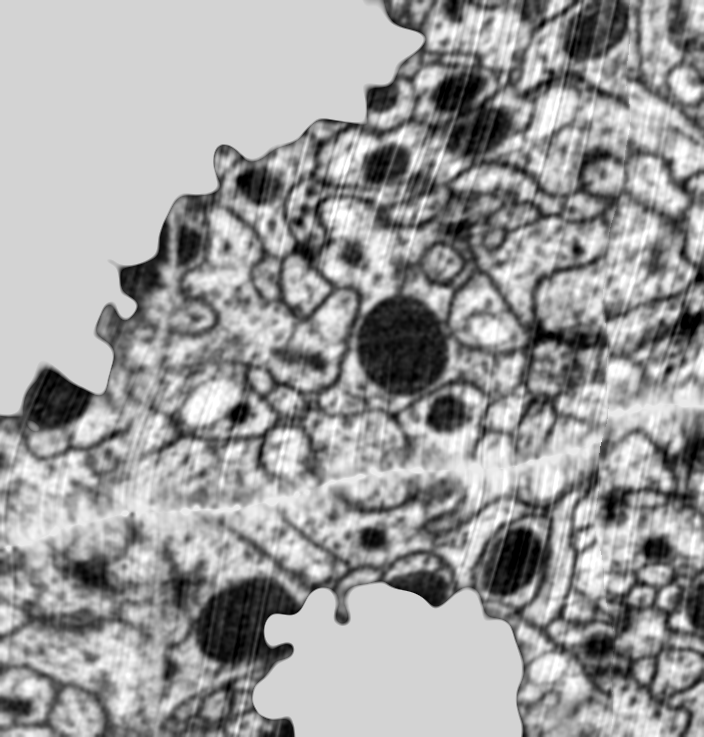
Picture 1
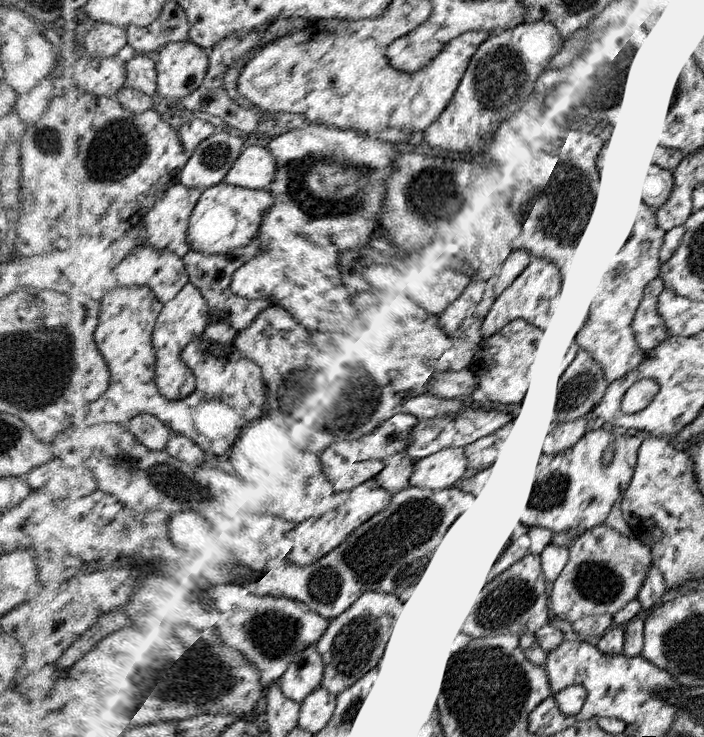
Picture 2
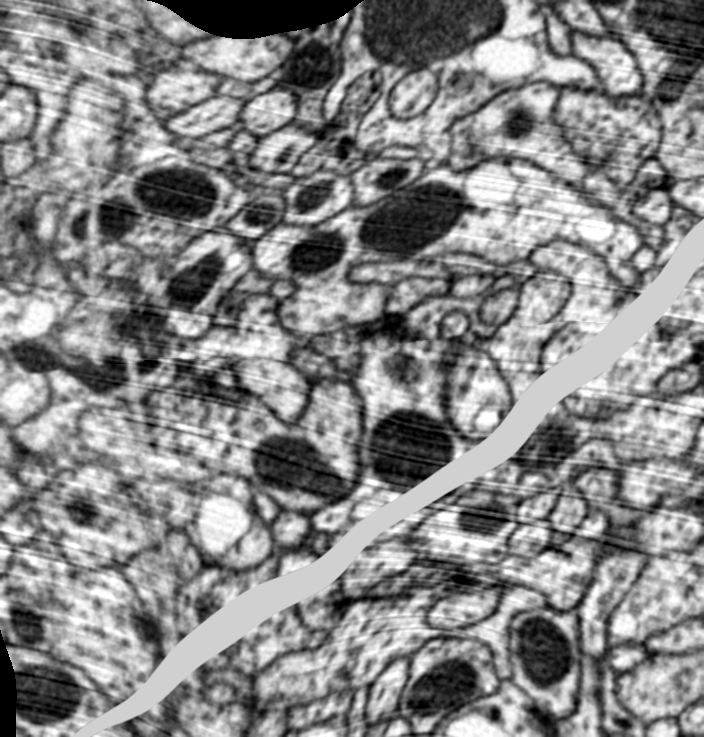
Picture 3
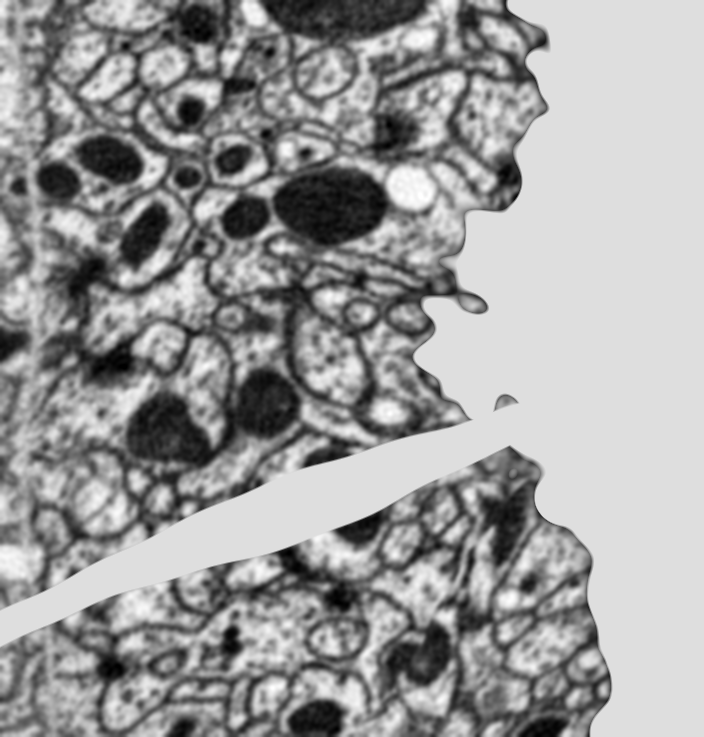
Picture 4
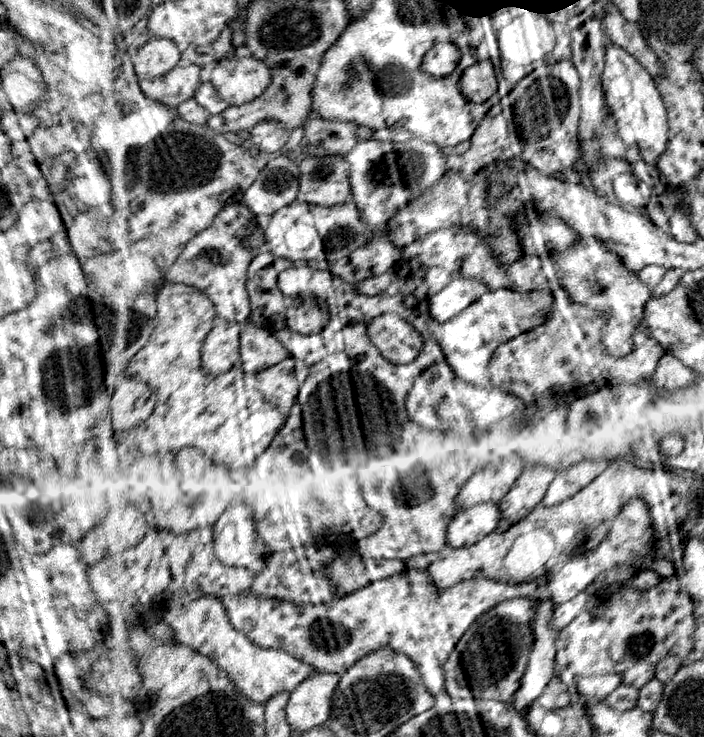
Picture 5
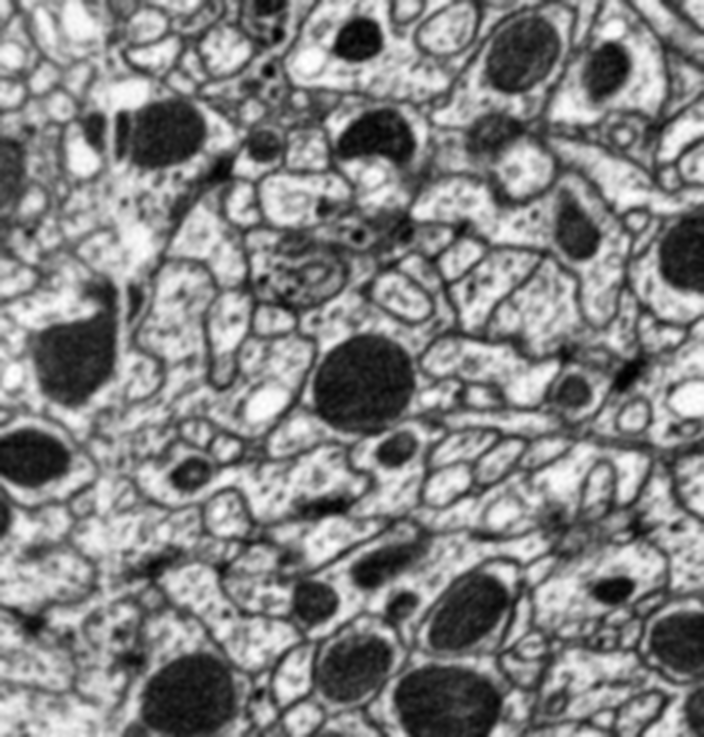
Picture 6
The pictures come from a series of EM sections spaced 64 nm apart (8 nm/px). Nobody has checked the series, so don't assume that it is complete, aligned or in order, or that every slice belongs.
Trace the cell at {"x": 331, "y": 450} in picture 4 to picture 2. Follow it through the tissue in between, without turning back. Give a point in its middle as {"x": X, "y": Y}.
{"x": 384, "y": 439}

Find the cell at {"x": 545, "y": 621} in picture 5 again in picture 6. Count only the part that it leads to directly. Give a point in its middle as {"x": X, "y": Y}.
{"x": 523, "y": 619}

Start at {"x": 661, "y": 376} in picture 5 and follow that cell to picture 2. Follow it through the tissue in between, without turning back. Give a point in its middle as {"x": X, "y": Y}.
{"x": 686, "y": 318}

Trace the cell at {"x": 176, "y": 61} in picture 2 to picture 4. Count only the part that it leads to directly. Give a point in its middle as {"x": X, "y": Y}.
{"x": 163, "y": 68}

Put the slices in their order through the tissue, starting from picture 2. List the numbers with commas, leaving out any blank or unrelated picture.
2, 6, 5, 1, 3, 4

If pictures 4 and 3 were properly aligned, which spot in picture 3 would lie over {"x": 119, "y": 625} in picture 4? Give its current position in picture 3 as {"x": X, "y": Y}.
{"x": 254, "y": 659}

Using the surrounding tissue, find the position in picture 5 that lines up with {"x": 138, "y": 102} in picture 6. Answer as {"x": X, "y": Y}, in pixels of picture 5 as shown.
{"x": 145, "y": 134}

